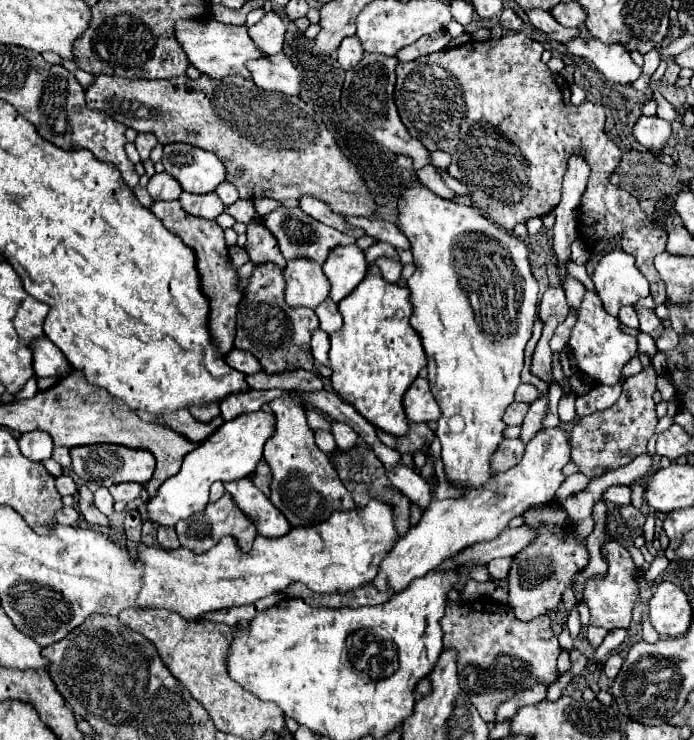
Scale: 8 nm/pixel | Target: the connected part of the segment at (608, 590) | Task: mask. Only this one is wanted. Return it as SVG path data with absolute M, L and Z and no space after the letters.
M607 542L601 546L601 552L609 564L607 574L597 580L595 576L585 576L585 570L575 572L575 582L577 578L585 578L585 588L583 588L583 602L589 606L591 612L591 626L601 626L607 632L617 630L617 628L629 628L631 616L633 616L633 606L637 600L637 582L633 580L633 574L637 572L629 552L619 544L619 542Z

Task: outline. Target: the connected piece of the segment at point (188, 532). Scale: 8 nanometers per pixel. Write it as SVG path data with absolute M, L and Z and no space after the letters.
M227 492L223 494L223 498L219 498L217 502L209 502L205 512L195 516L195 520L183 520L175 526L177 536L181 540L181 546L187 550L195 550L197 546L215 546L223 536L231 536L237 540L241 552L249 552L253 546L253 540L257 536L255 526L247 520L247 516L235 506L235 502L231 500L231 496L227 496Z

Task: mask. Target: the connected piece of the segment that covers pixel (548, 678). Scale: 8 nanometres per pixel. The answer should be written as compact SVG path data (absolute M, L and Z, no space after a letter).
M491 598L471 604L449 602L441 628L445 648L455 648L459 652L459 684L485 722L495 722L497 708L513 698L515 692L535 684L551 686L561 676L557 672L561 646L551 630L549 616L521 622L509 606L495 604Z

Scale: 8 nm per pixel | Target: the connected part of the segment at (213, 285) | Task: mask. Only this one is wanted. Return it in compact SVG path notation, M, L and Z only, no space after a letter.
M179 200L171 202L155 202L151 212L165 224L167 230L177 234L187 246L191 246L197 254L197 268L203 278L203 290L207 290L211 298L211 332L219 336L219 348L223 352L233 348L235 338L235 318L237 318L237 306L243 300L243 288L239 288L239 274L237 268L229 262L227 244L223 240L223 228L215 220L203 220L197 216L189 216Z

